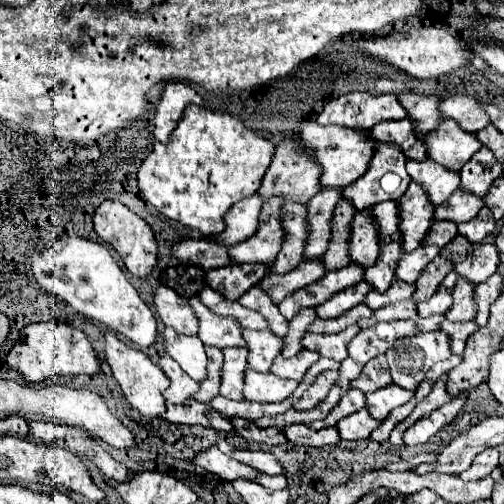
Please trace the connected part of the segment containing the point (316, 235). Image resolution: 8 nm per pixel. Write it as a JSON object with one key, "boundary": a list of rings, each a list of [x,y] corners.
{"boundary":[[[321,190],[307,202],[307,246],[303,252],[305,260],[315,260],[325,254],[329,246],[329,218],[333,216],[333,206],[341,200],[341,190]]]}

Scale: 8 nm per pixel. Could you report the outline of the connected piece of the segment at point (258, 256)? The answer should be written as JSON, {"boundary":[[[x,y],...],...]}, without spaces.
{"boundary":[[[273,198],[269,206],[263,206],[259,216],[257,232],[229,248],[231,264],[269,264],[273,262],[273,254],[281,248],[281,222],[277,222],[281,210],[281,202]]]}

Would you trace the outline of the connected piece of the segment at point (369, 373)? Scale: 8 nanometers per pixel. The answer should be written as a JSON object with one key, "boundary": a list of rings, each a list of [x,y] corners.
{"boundary":[[[377,356],[377,358],[373,358],[373,362],[367,362],[361,368],[361,374],[351,382],[351,388],[357,388],[363,394],[367,394],[367,392],[385,388],[389,384],[391,384],[391,374],[389,374],[389,366],[387,366],[387,358]]]}

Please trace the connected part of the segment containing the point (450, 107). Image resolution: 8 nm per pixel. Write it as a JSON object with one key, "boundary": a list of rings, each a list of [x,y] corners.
{"boundary":[[[449,96],[439,102],[439,112],[445,118],[455,120],[461,130],[475,134],[477,130],[485,128],[485,124],[489,124],[489,118],[481,114],[481,106],[477,106],[477,102],[479,100],[471,96]]]}

